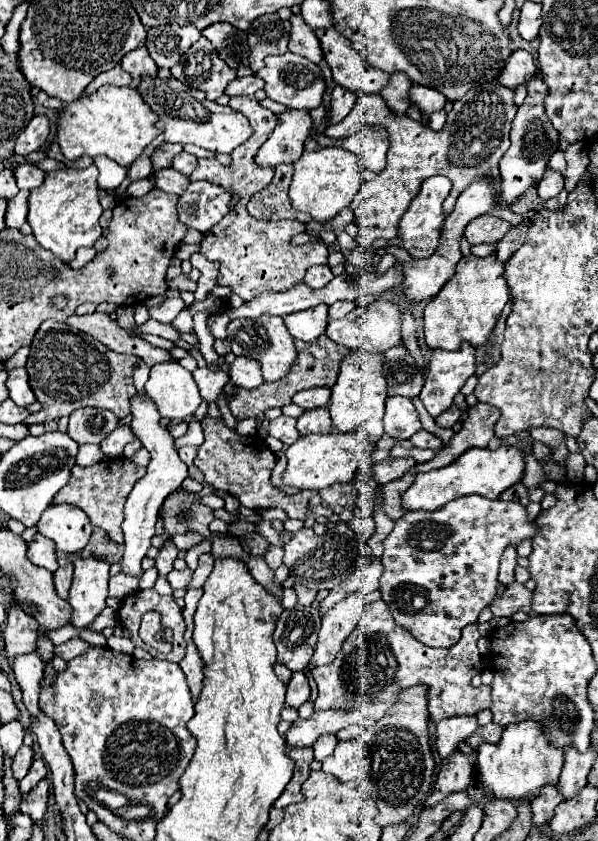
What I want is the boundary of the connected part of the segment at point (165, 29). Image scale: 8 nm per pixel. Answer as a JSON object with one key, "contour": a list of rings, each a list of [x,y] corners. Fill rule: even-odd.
{"contour":[[[154,26],[148,30],[146,48],[158,68],[172,68],[180,60],[180,54],[186,52],[200,36],[202,32],[196,26]]]}

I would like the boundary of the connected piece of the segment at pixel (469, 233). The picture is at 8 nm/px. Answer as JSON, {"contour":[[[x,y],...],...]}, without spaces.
{"contour":[[[484,214],[474,218],[466,226],[464,236],[470,244],[494,244],[494,242],[500,242],[510,228],[512,226],[506,220],[492,214]]]}

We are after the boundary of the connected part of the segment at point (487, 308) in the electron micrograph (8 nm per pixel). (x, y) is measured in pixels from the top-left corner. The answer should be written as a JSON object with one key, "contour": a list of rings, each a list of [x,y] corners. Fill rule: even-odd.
{"contour":[[[496,252],[486,258],[462,258],[456,264],[456,274],[444,284],[442,292],[434,300],[430,300],[424,310],[424,338],[428,348],[458,350],[464,340],[472,346],[486,344],[508,300],[510,290],[504,278],[504,262],[496,258]]]}

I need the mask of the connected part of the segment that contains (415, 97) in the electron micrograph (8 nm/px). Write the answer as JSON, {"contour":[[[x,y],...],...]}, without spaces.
{"contour":[[[412,84],[412,88],[410,88],[410,100],[414,104],[418,104],[418,108],[424,110],[426,114],[440,110],[446,104],[446,98],[444,98],[442,92],[428,88],[428,86],[416,86],[416,84]]]}

